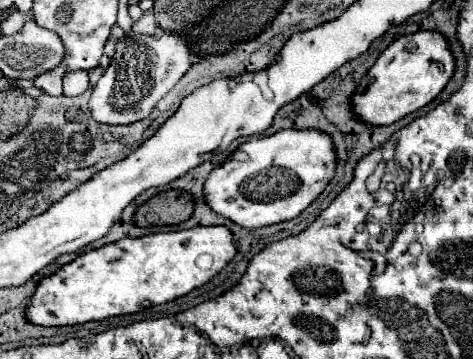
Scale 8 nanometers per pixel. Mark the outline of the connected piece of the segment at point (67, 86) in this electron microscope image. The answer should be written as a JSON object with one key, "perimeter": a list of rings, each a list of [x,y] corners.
{"perimeter":[[[76,70],[64,76],[64,96],[80,96],[88,88],[88,72]]]}

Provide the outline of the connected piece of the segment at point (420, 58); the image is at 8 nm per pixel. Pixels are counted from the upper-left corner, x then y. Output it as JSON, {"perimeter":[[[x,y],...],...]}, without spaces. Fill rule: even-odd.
{"perimeter":[[[416,32],[394,40],[366,72],[352,94],[352,114],[372,126],[388,126],[430,104],[454,74],[454,56],[438,32]]]}

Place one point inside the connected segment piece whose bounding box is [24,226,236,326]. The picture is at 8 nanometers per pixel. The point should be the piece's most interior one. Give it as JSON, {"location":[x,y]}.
{"location":[120,278]}

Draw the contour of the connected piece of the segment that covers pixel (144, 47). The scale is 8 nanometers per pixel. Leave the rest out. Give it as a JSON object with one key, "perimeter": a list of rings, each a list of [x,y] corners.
{"perimeter":[[[168,30],[162,32],[162,36],[126,32],[126,36],[120,38],[116,44],[112,64],[108,64],[102,78],[98,80],[98,84],[92,90],[92,98],[90,98],[92,118],[102,124],[132,124],[132,122],[144,120],[146,116],[150,116],[150,112],[158,104],[158,100],[164,98],[168,94],[168,90],[172,90],[190,68],[192,68],[192,50],[182,34],[168,32]]]}

